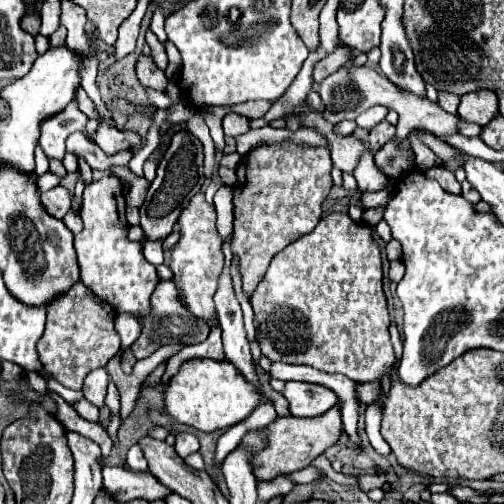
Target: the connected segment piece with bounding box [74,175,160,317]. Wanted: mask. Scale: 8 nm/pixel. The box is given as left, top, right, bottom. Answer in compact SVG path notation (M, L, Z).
M106 175L100 181L86 185L80 217L84 221L84 231L74 237L74 247L78 253L82 283L92 289L94 295L108 301L118 313L138 317L150 313L150 293L160 279L156 275L156 267L144 259L142 243L126 237L126 203L118 177Z

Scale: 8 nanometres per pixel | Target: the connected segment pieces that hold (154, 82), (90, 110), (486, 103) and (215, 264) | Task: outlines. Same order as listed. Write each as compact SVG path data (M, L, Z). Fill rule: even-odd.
M146 55L140 57L138 65L136 65L136 73L138 73L138 79L144 87L148 89L154 89L154 91L162 91L166 93L166 87L168 87L168 77L164 71L160 71L154 61Z
M77 89L76 91L76 100L78 102L80 110L89 118L89 119L96 119L99 123L104 123L107 125L114 126L115 123L112 120L103 120L100 119L100 115L96 113L96 109L94 109L94 103L88 97L86 92L83 89Z
M490 91L468 93L458 105L458 117L476 125L488 125L498 115L498 99Z
M198 191L188 207L182 209L180 217L178 217L178 225L180 225L180 239L172 249L172 257L170 257L170 269L174 273L172 281L178 287L180 293L180 301L184 303L184 307L196 315L202 317L208 327L218 327L218 313L214 307L214 293L218 289L218 277L222 273L224 267L224 255L222 255L222 237L218 235L216 229L216 209L212 203L208 203L204 199L204 193Z

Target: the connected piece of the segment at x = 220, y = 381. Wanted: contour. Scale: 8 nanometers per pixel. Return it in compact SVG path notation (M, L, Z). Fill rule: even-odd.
M188 359L180 365L180 371L170 377L164 387L164 405L168 415L184 425L198 431L218 431L228 429L242 419L246 419L260 403L258 389L244 381L234 365L228 361L214 359Z

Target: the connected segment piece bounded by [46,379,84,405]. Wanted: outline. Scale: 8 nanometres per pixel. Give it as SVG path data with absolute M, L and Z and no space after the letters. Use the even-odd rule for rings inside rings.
M48 379L46 381L48 383L48 387L54 391L54 393L58 393L68 405L74 405L74 403L78 403L82 397L84 397L84 393L82 391L74 391L74 389L66 389L64 385L60 385L58 381L54 381L54 379Z

